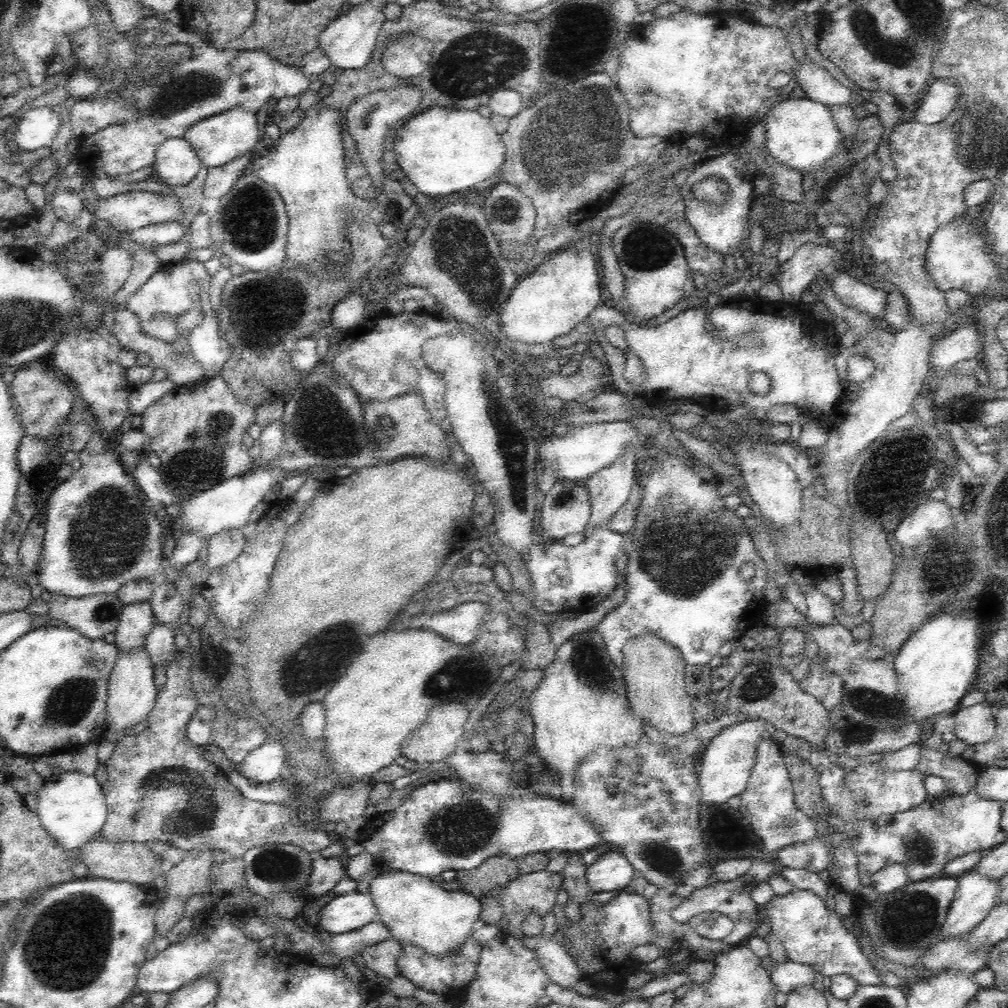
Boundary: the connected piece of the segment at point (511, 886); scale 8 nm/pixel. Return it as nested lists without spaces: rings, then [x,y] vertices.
[[[540,870],[522,873],[499,891],[499,904],[506,916],[506,930],[522,937],[523,920],[535,912],[544,916],[552,911],[556,895],[563,884],[559,873]]]

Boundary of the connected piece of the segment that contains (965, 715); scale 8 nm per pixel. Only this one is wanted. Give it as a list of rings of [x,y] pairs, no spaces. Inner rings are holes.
[[[985,701],[969,707],[959,707],[952,713],[956,717],[955,735],[967,745],[988,742],[995,733],[995,717]]]

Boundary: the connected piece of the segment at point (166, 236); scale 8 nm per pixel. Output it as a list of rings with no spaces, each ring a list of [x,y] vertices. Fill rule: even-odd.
[[[165,222],[150,225],[134,230],[130,234],[130,238],[133,242],[136,242],[146,249],[168,246],[168,244],[182,241],[184,237],[185,227],[181,222]]]

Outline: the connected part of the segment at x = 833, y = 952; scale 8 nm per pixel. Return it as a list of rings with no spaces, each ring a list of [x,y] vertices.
[[[792,889],[782,896],[773,898],[762,906],[764,918],[771,924],[771,932],[784,945],[787,958],[794,962],[814,967],[815,972],[824,976],[835,977],[836,974],[848,974],[857,984],[877,985],[881,983],[880,975],[870,960],[862,952],[858,938],[852,935],[834,910],[826,908],[825,899],[810,890]]]

